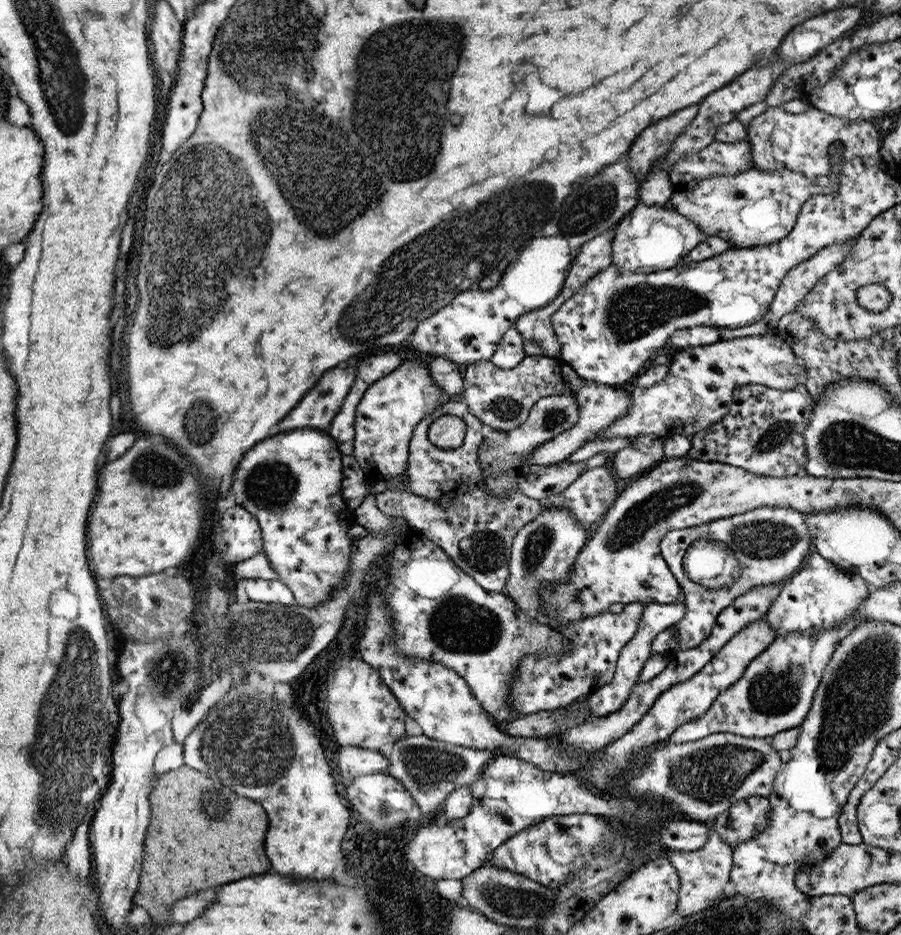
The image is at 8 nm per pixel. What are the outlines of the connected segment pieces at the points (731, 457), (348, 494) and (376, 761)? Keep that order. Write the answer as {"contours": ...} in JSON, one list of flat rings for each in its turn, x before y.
{"contours":[[[806,376,794,388,778,390,774,387,748,383,738,386,733,394,729,413,712,427,689,437,692,448,686,457,702,462,719,462,767,477,806,474,807,463,805,428,813,416,815,403,805,387]],[[351,456,343,458,343,488,345,502,349,504,350,510,356,511,366,499,366,496,385,492,389,488,386,479,367,477,359,462]],[[340,746,338,754,340,776,348,783,357,776,386,773,388,770,388,759,377,749]]]}

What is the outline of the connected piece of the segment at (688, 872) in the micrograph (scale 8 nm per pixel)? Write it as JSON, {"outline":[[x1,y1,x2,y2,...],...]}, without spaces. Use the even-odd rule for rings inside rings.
{"outline":[[713,828,709,829,708,842,695,851,668,852,667,858,681,875,681,902,678,905,679,918,698,914,723,899,724,886,728,884,733,865,733,848,722,840,722,834]]}

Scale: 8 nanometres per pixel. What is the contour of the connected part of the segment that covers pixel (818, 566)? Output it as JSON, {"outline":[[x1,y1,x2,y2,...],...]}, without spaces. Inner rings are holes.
{"outline":[[813,552,806,566,784,583,780,597,764,617,770,623,770,627,776,629,778,635,814,629,830,631,842,625,851,614,854,614,863,605,869,593,866,581,856,575,856,572,847,572]]}

